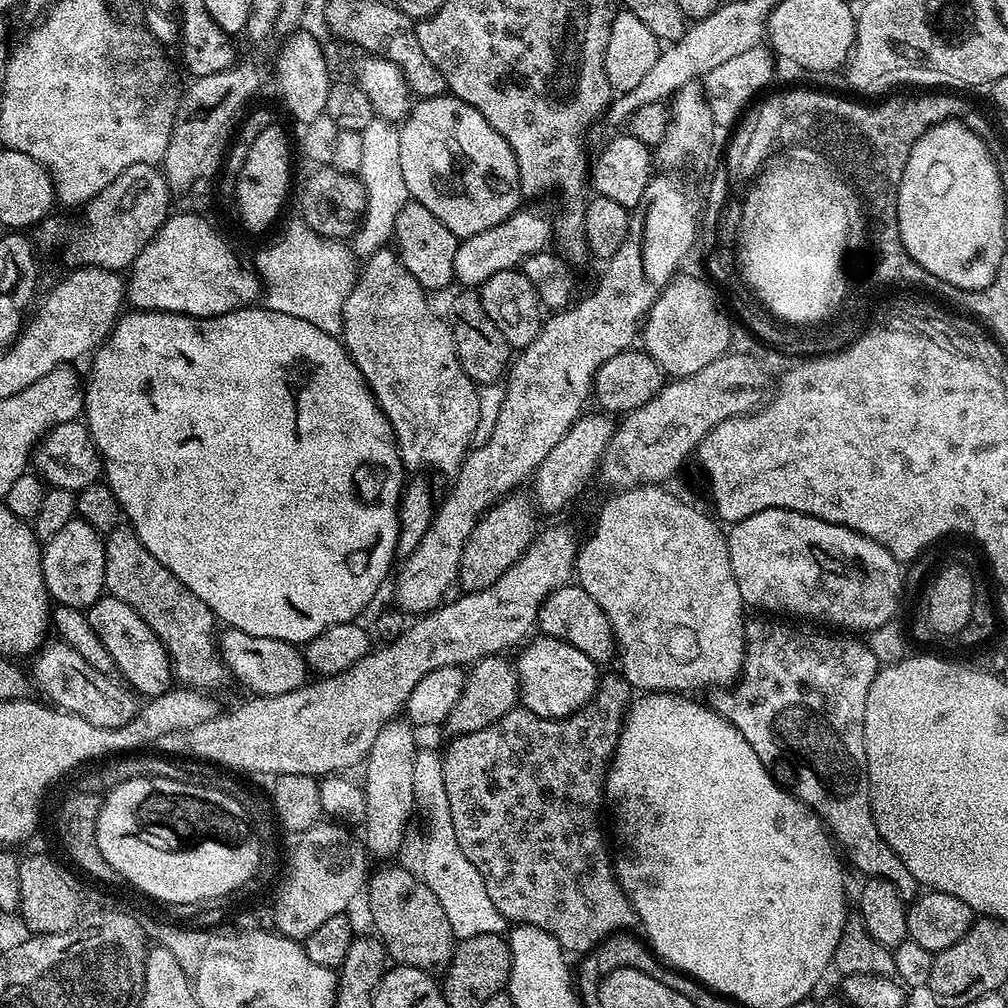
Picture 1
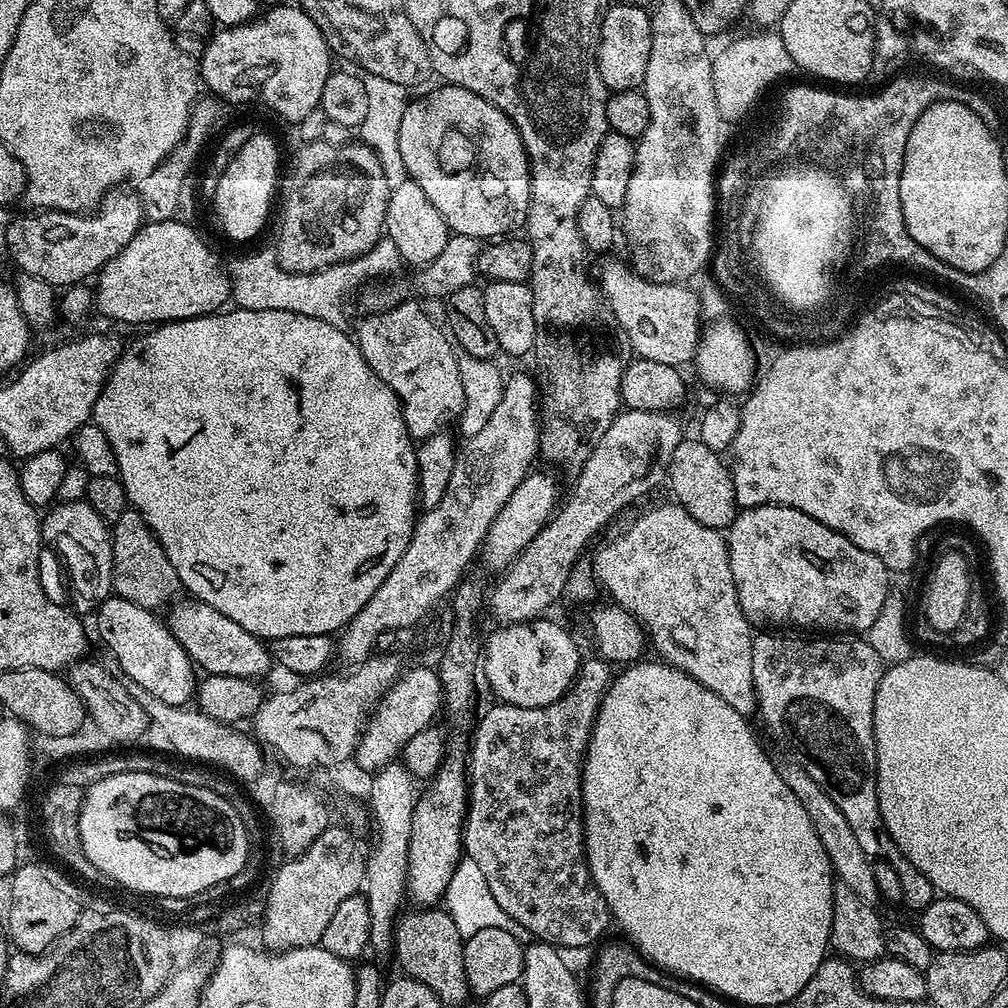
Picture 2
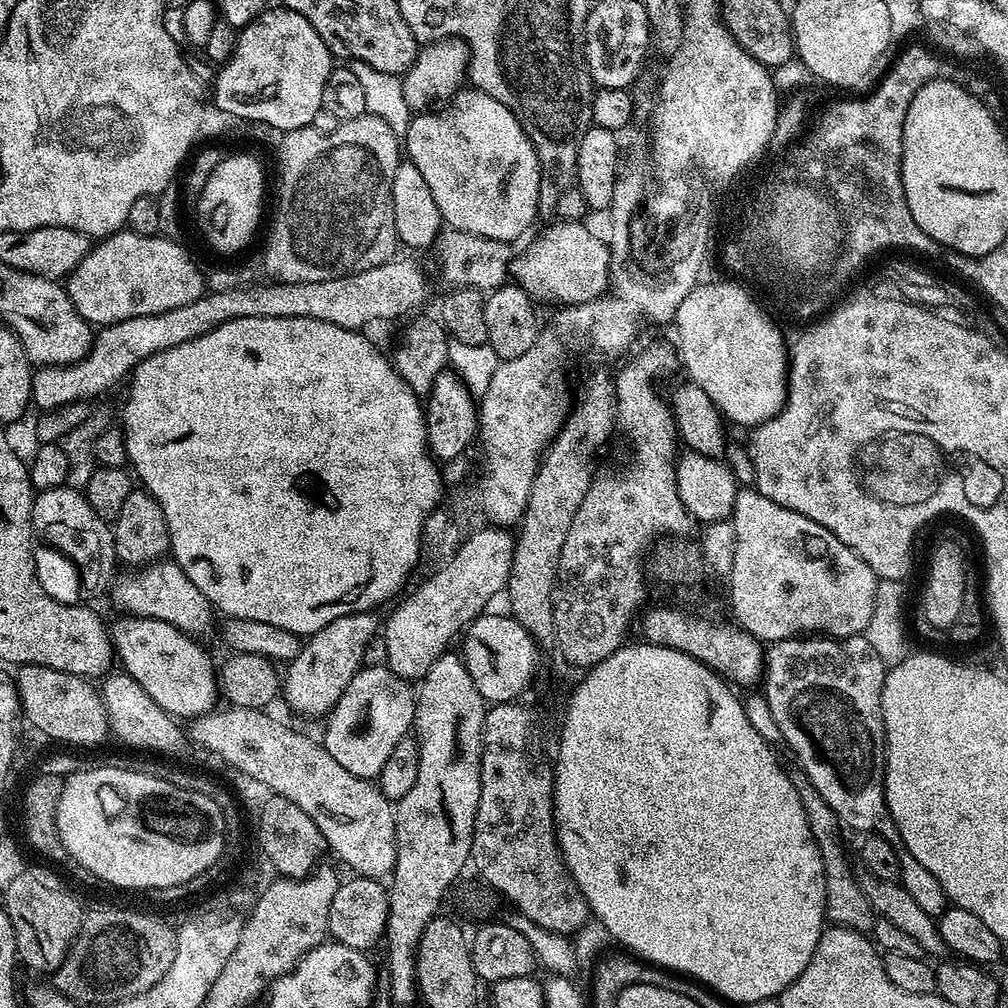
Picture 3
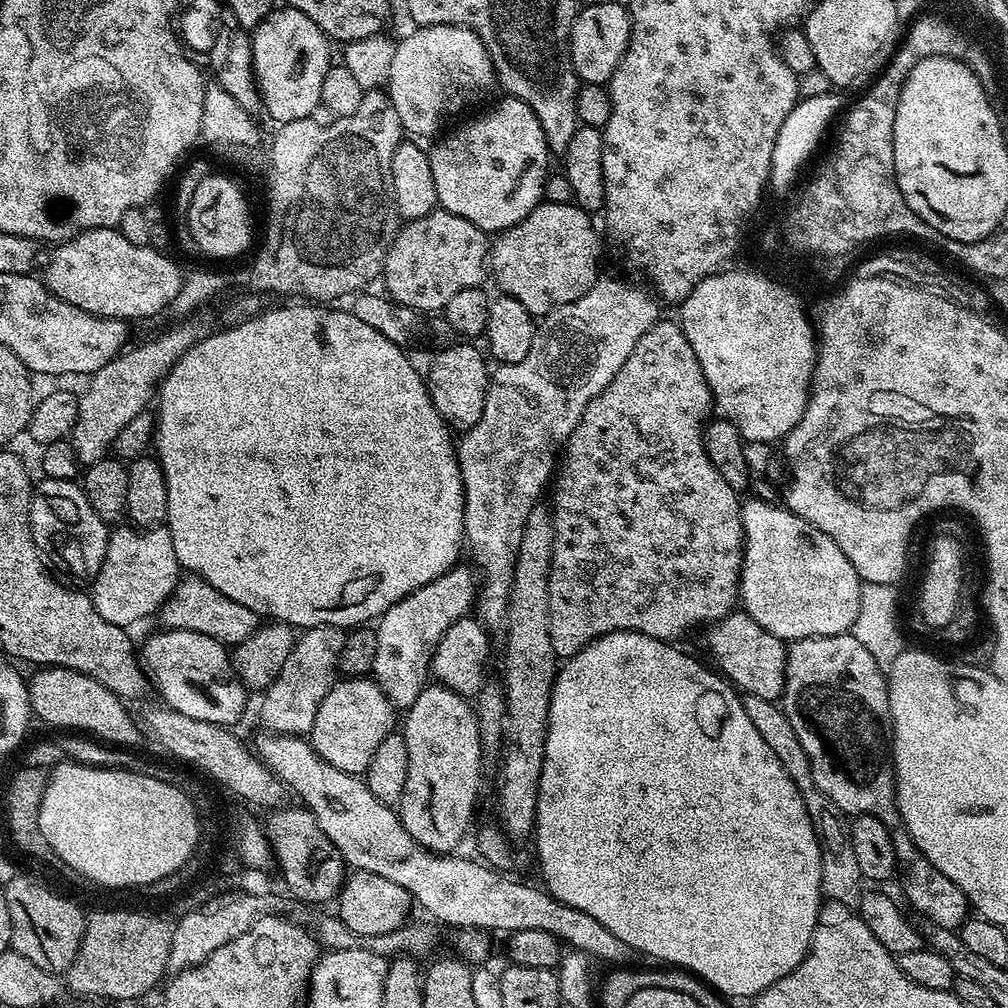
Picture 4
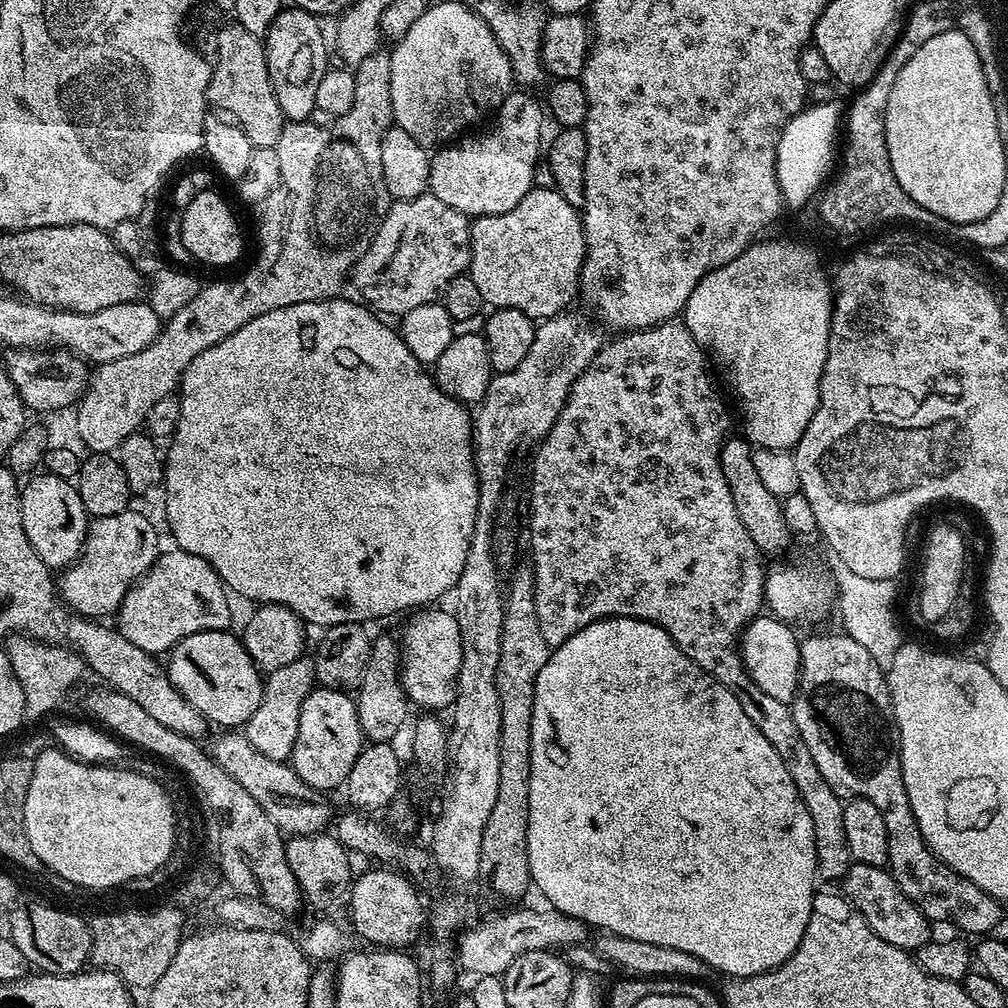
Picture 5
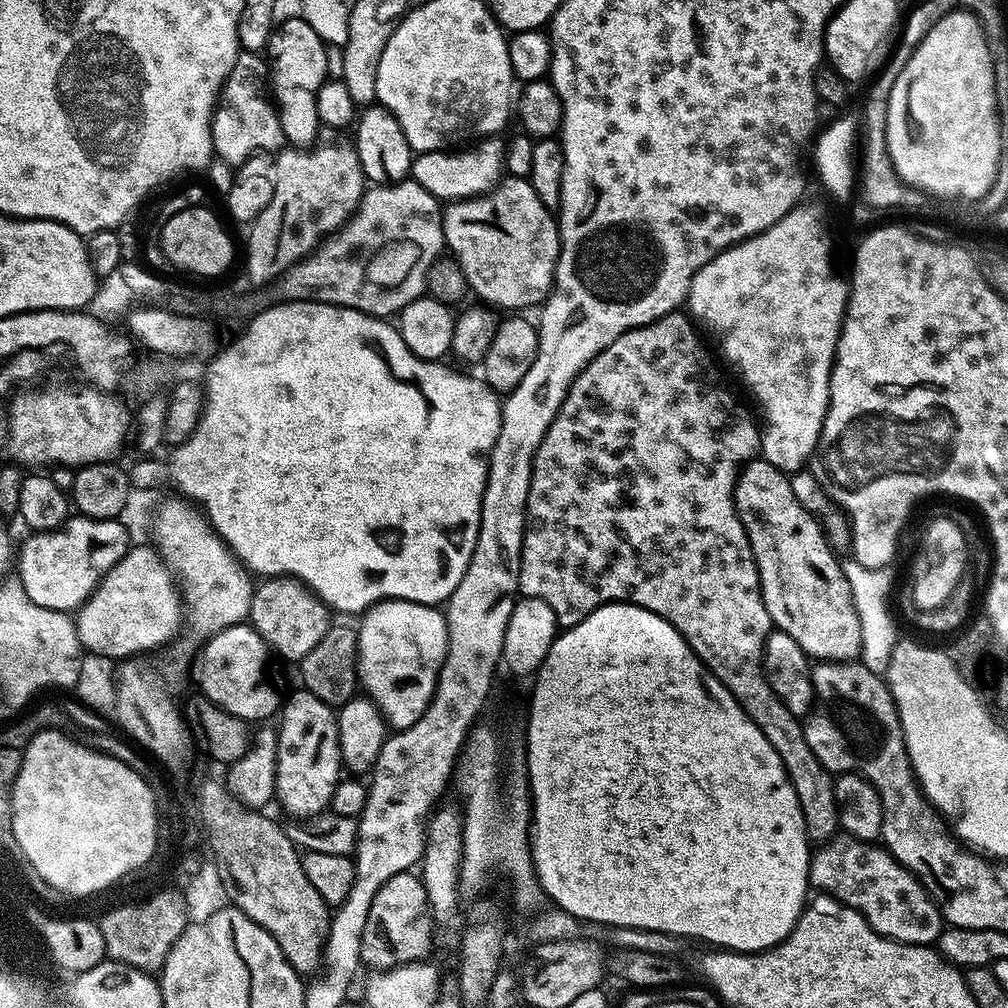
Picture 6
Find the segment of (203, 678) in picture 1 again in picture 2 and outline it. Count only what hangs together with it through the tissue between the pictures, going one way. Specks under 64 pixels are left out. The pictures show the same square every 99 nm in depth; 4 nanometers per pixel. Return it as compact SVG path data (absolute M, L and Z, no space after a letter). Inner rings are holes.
M129 510L122 514L122 518L114 521L110 531L112 533L113 593L134 602L134 606L142 606L153 610L167 609L181 595L182 585L174 566L170 566L170 558L166 558L166 550L162 550L158 538L150 530L150 526L140 517L139 512Z

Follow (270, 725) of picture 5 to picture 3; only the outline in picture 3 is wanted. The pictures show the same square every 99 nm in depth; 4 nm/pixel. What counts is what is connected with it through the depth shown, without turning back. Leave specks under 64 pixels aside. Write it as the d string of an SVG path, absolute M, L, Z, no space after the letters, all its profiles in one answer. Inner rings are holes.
M375 611L355 612L346 614L342 618L334 618L334 622L330 622L322 630L312 633L301 643L300 652L293 660L287 661L288 673L285 671L282 676L282 700L288 703L290 711L297 712L300 716L327 717L338 702L338 698L342 698L346 686L350 686L354 674L360 671L364 664L367 648L373 640L377 639L378 620L376 624L376 615Z

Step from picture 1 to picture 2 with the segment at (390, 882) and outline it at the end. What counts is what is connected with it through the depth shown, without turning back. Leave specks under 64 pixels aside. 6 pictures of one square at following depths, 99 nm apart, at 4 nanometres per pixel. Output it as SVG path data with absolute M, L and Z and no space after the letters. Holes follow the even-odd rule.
M413 907L413 912L405 911L395 925L394 959L404 964L403 971L412 979L430 986L434 994L445 1006L460 1004L469 999L464 965L465 937L458 934L454 918L443 907Z

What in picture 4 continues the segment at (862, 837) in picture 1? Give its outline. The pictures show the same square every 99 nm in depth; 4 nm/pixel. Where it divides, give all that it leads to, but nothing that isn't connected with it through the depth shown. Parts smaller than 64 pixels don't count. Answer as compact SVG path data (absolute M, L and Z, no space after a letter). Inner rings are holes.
M851 634L843 636L815 636L793 640L787 645L788 657L784 671L784 694L782 707L814 774L814 782L834 806L847 812L849 817L878 816L887 828L892 829L894 854L897 861L908 860L908 869L904 872L904 896L924 915L929 924L943 928L959 929L970 912L968 899L954 886L946 874L934 870L930 862L920 853L918 846L910 838L907 830L901 826L900 814L896 810L896 774L890 748L890 720L888 714L888 682L886 672L870 656L870 651Z

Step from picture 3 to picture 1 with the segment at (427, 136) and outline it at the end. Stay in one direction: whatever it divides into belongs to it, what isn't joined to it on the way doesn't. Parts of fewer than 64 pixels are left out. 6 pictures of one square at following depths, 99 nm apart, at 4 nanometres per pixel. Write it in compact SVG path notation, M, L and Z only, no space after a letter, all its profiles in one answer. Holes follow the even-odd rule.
M445 94L434 98L420 98L413 103L411 112L399 125L398 138L400 165L406 182L409 197L415 203L426 206L446 230L450 230L458 238L482 234L482 230L490 230L490 226L498 226L506 218L510 218L522 204L520 179L518 178L518 162L514 158L514 150L466 102L457 96Z

